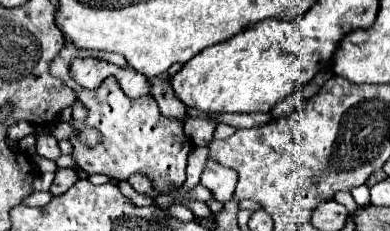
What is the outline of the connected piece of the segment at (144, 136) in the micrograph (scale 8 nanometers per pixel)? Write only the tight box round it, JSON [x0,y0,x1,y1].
[52,43,192,191]

